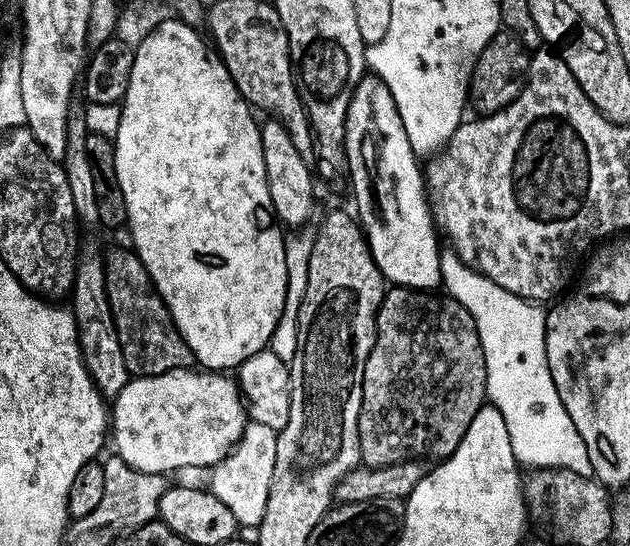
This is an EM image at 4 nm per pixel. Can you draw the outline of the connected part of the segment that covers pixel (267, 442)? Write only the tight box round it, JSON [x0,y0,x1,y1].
[209,421,279,528]

